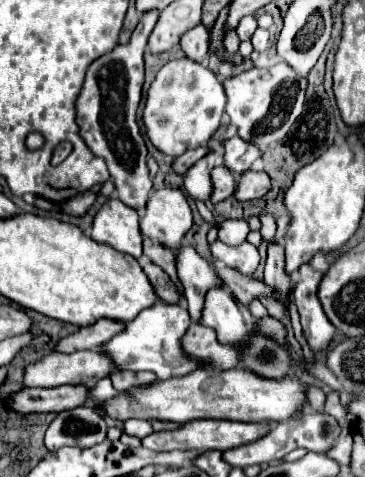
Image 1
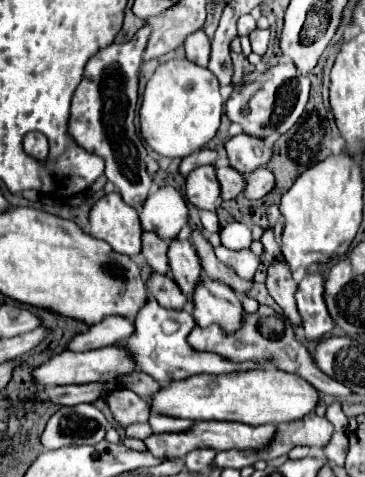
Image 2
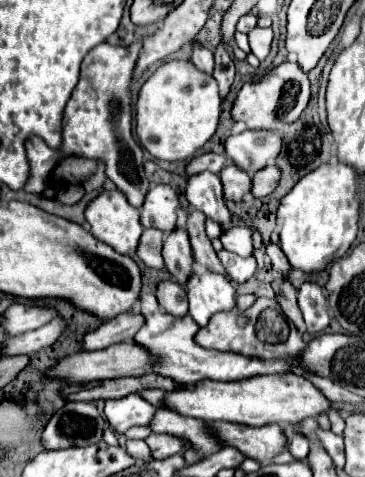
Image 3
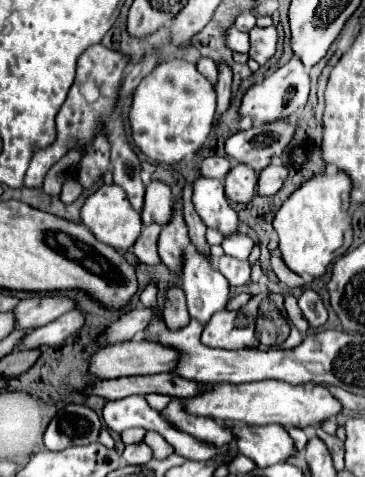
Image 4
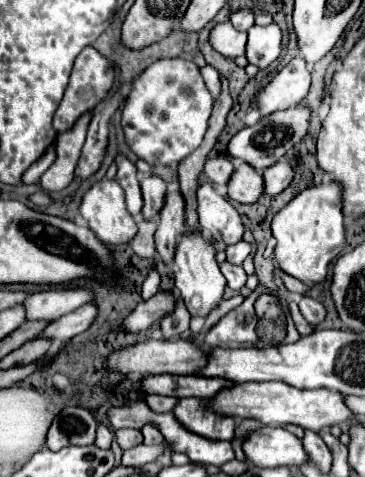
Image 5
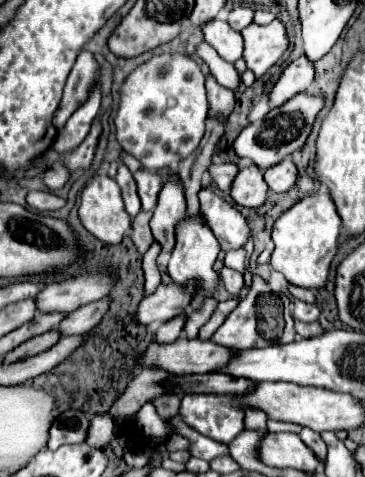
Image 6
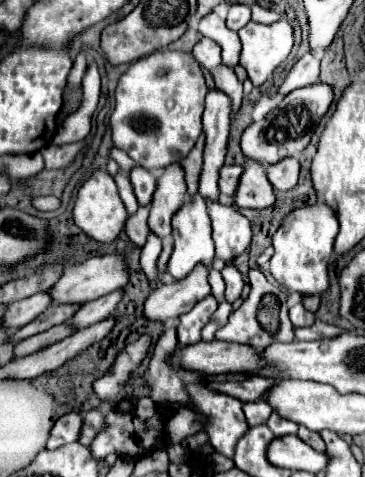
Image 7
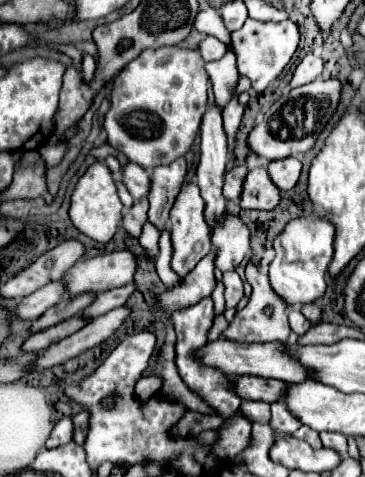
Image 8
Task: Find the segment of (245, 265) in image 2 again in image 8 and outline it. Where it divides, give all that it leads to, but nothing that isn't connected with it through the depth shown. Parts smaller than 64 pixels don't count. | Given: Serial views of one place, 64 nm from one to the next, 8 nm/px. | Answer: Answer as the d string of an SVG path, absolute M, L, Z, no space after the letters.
M228 272L228 274L224 274L222 282L224 282L224 288L226 288L226 292L224 292L224 296L226 296L226 310L236 308L236 304L244 296L244 284L242 284L240 276L236 272Z

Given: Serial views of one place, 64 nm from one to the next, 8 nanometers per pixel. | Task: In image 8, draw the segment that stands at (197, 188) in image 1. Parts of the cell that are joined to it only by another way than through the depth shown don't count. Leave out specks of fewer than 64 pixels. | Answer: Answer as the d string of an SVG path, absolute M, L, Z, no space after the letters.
M226 214L220 228L212 236L216 252L216 268L220 272L230 272L240 266L240 262L250 254L250 230L238 216Z

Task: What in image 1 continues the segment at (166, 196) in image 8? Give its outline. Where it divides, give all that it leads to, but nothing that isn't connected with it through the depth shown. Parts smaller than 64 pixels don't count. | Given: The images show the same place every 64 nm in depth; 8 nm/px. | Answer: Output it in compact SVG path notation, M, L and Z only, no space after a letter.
M180 246L176 250L176 272L180 284L184 286L184 298L188 302L192 322L198 322L206 288L220 286L220 280L214 268L192 246Z

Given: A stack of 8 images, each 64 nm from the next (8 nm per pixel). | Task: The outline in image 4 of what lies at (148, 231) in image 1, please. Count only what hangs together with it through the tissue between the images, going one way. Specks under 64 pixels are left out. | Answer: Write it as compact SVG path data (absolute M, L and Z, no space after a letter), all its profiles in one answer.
M150 180L146 184L146 196L144 196L144 208L142 208L142 224L166 224L168 216L172 214L172 192L170 188L160 180Z

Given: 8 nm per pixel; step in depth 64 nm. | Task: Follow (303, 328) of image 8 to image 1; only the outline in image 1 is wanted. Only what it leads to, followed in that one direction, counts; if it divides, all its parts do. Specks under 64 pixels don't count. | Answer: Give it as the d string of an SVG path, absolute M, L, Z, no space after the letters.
M304 264L300 268L300 282L294 288L294 302L302 320L302 332L312 350L326 350L336 332L318 298L320 282L322 274Z

